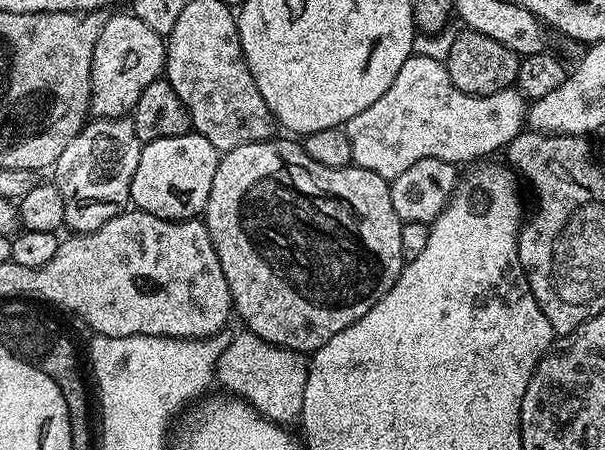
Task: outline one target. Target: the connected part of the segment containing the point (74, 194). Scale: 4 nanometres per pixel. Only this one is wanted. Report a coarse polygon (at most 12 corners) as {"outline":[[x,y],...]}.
{"outline":[[128,117],[89,120],[52,168],[64,225],[129,206],[142,144]]}

